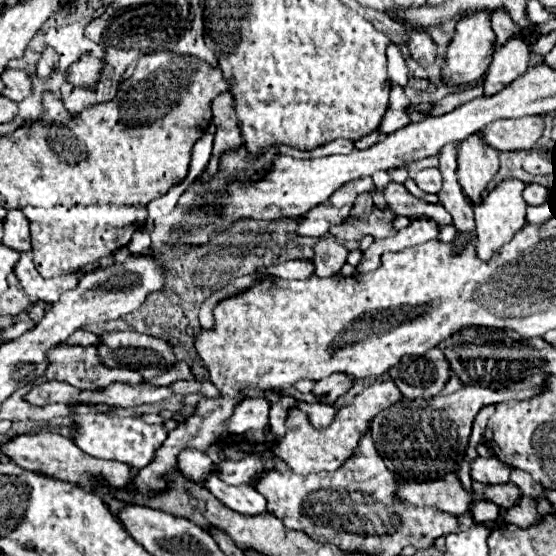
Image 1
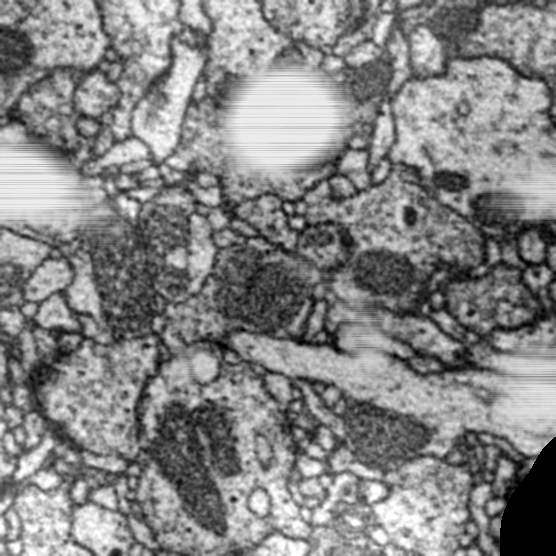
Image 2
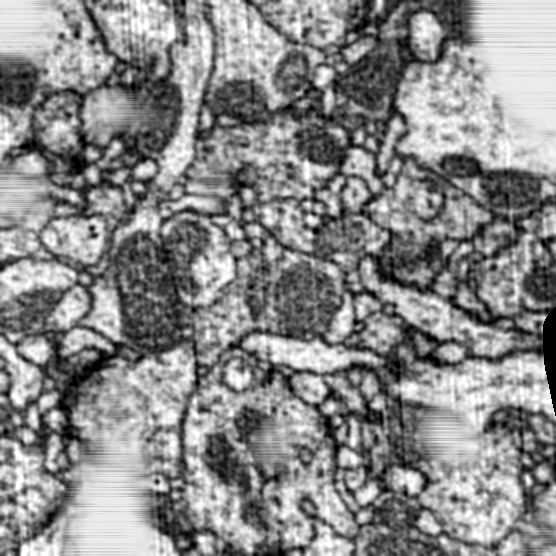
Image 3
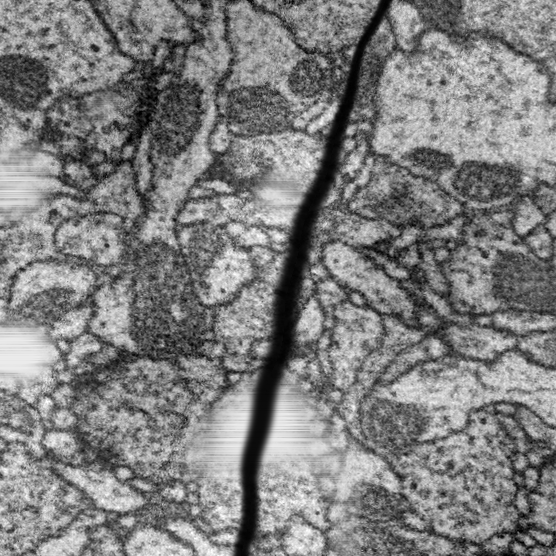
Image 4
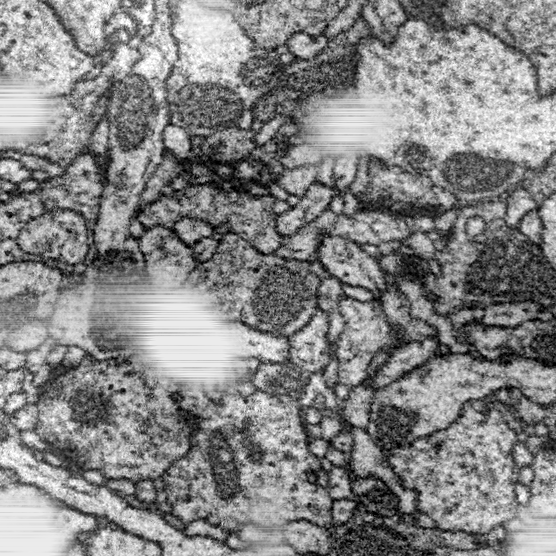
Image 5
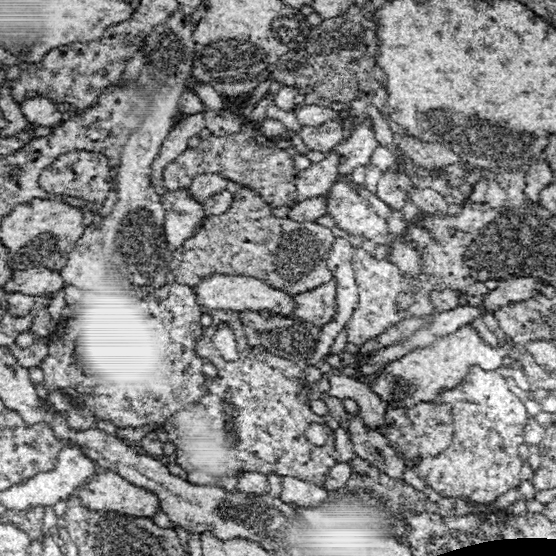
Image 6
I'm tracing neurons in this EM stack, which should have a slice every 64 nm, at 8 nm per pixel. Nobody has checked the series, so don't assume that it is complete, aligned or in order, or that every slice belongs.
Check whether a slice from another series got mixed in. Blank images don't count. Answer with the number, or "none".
1

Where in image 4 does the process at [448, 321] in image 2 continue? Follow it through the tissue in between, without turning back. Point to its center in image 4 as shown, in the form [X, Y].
[436, 279]

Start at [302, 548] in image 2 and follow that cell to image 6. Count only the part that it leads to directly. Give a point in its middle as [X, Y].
[296, 491]

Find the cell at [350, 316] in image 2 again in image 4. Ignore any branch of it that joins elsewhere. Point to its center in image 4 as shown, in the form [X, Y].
[329, 293]

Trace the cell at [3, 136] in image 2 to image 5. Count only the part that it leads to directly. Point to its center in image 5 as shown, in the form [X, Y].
[12, 170]

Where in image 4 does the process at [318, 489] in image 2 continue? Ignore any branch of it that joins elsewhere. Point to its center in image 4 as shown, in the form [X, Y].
[332, 463]

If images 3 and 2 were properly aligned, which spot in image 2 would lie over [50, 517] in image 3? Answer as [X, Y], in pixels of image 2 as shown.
[2, 489]

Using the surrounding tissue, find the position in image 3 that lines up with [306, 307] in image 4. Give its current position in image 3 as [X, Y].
[337, 315]

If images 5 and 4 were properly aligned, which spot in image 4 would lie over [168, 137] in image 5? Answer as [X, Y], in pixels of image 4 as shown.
[214, 140]

